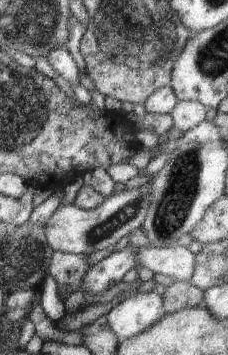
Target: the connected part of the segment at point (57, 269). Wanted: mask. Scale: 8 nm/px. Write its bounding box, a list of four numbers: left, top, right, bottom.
[48,252,90,296]

